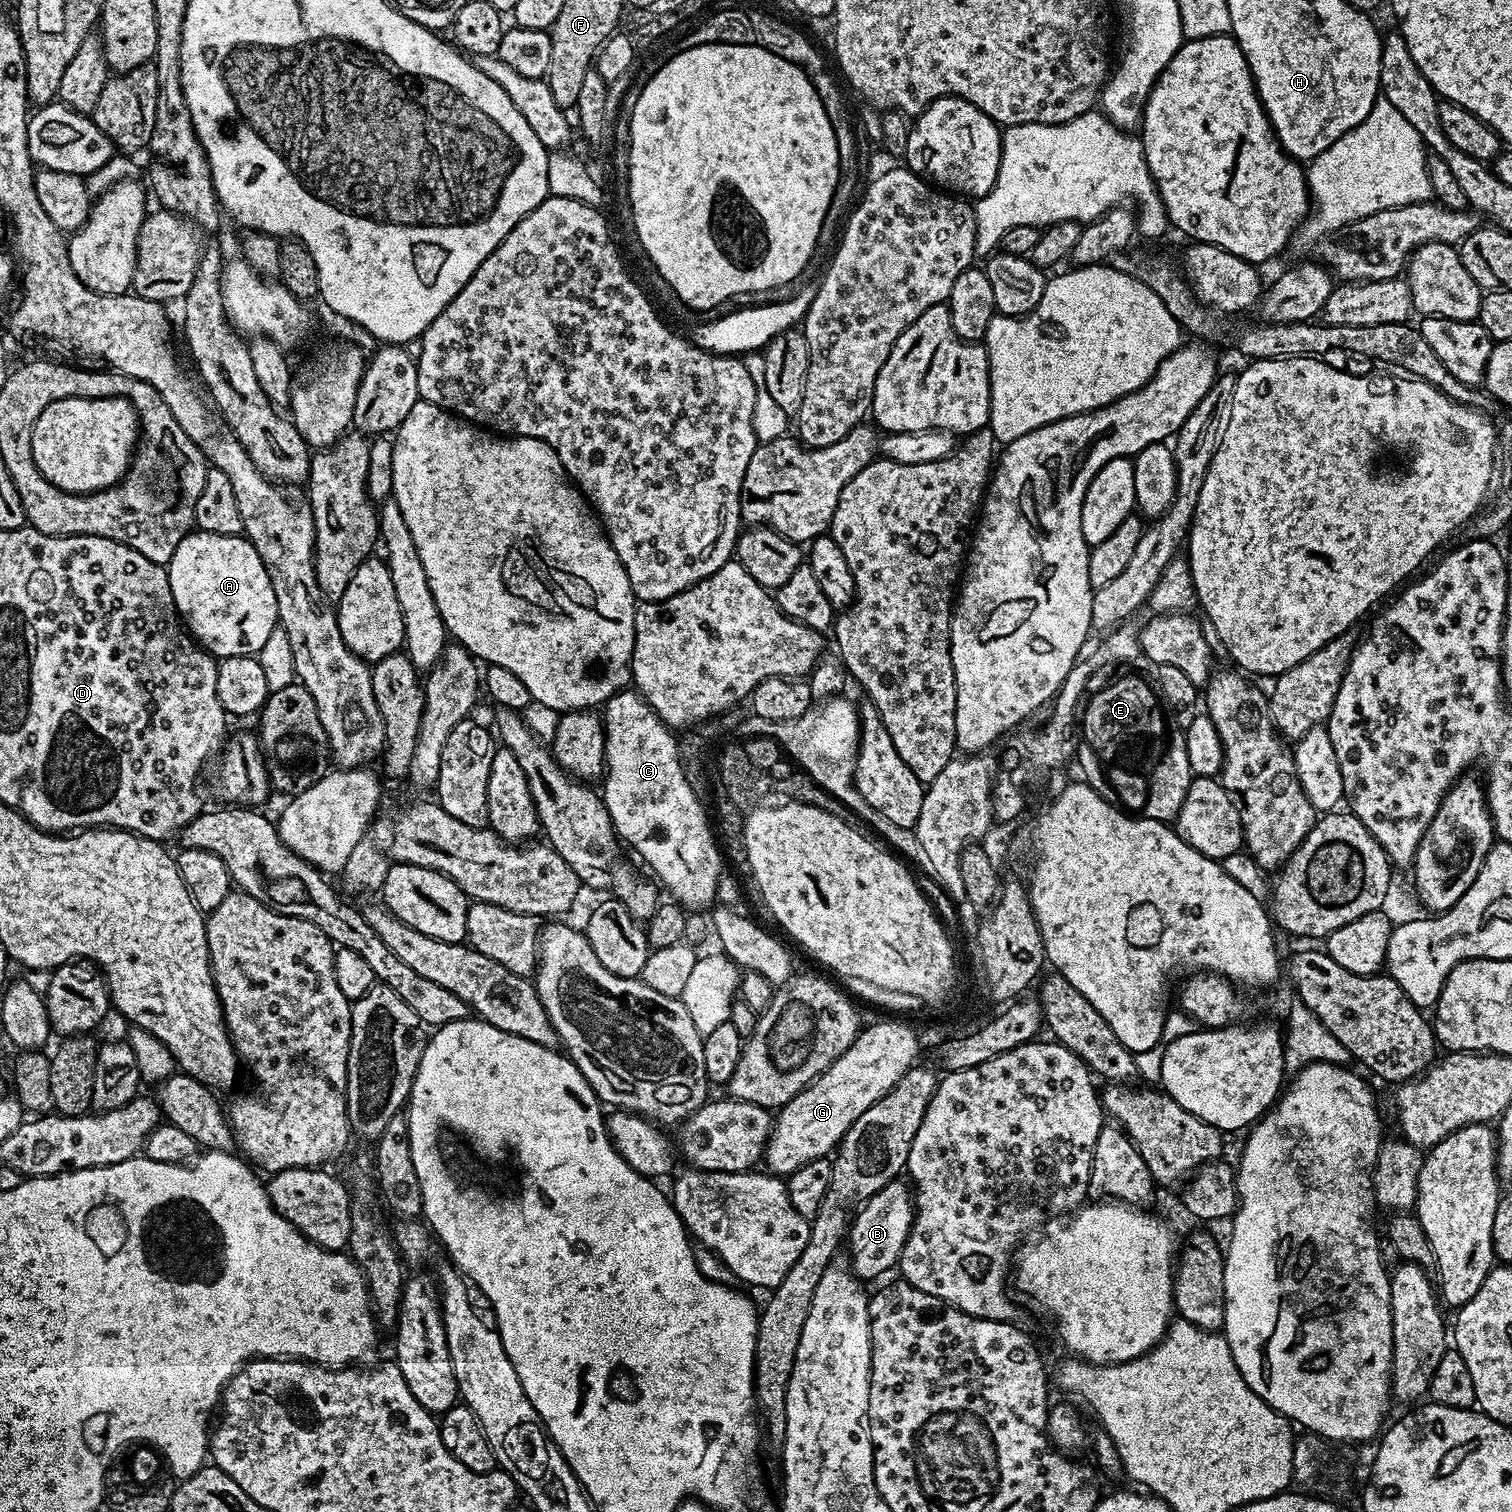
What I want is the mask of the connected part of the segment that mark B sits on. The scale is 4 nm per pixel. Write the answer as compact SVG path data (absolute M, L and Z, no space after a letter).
M900 1178L891 1180L886 1186L882 1186L882 1190L878 1190L878 1194L859 1205L858 1211L851 1217L846 1240L847 1243L852 1243L850 1267L861 1281L869 1282L875 1276L880 1276L891 1268L893 1271L897 1267L900 1250L912 1228L913 1215L913 1189Z

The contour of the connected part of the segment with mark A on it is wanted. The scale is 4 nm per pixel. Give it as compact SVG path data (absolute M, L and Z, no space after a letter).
M193 530L182 538L182 542L178 542L178 550L174 550L174 554L166 567L168 569L168 577L170 578L170 594L174 594L177 613L205 652L212 653L213 657L216 658L256 656L262 650L262 646L266 646L266 638L270 638L270 634L278 627L276 595L274 594L274 586L270 586L270 574L266 574L266 566L262 566L262 558L258 558L258 550L254 550L254 546L243 535L223 536L222 534L210 534L209 532Z

